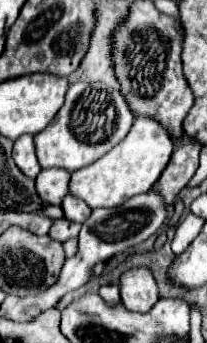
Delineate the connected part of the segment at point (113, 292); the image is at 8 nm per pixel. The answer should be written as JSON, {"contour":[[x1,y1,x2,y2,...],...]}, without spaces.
{"contour":[[103,285,101,289,99,289,99,295,107,301,107,303,117,303,119,301,119,287,117,285]]}

